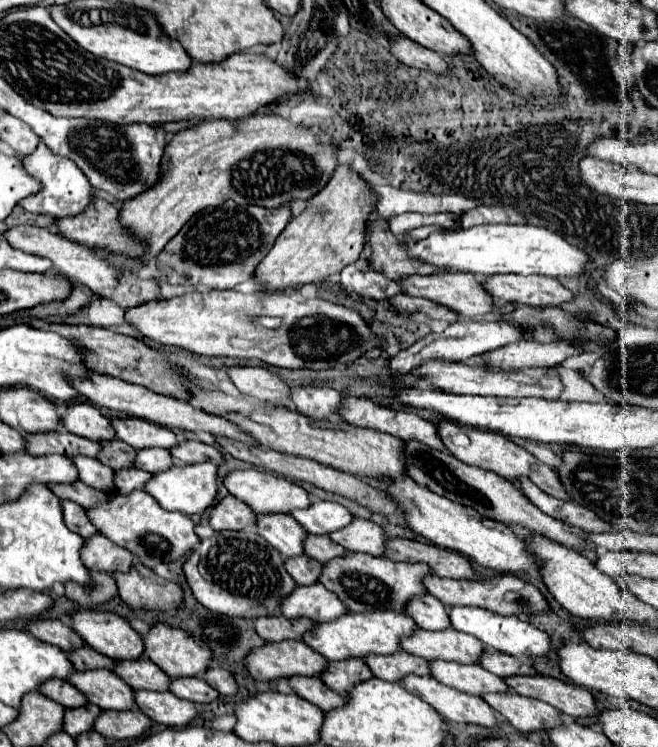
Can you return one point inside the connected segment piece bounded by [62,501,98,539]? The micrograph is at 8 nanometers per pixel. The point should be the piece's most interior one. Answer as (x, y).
(75, 517)

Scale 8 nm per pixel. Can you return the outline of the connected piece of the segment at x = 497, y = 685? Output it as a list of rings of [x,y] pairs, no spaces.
[[[430,661],[432,677],[452,689],[484,695],[484,693],[510,693],[510,687],[502,677],[486,671],[480,665],[460,665],[452,661]]]

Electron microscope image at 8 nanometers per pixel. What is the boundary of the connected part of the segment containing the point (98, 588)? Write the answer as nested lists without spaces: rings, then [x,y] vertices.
[[[92,573],[92,579],[94,579],[94,583],[88,589],[84,589],[76,583],[66,583],[66,597],[80,607],[92,609],[92,607],[108,603],[118,593],[118,587],[116,587],[116,581],[112,579],[112,575]]]

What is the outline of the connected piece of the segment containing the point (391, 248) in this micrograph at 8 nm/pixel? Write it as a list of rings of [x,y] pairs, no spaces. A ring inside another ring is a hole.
[[[372,219],[368,221],[366,227],[366,237],[368,237],[368,247],[370,247],[370,257],[368,263],[372,269],[382,271],[390,279],[400,279],[406,275],[430,275],[436,273],[436,267],[418,263],[416,259],[410,259],[402,249],[398,237],[392,234],[386,219]]]

